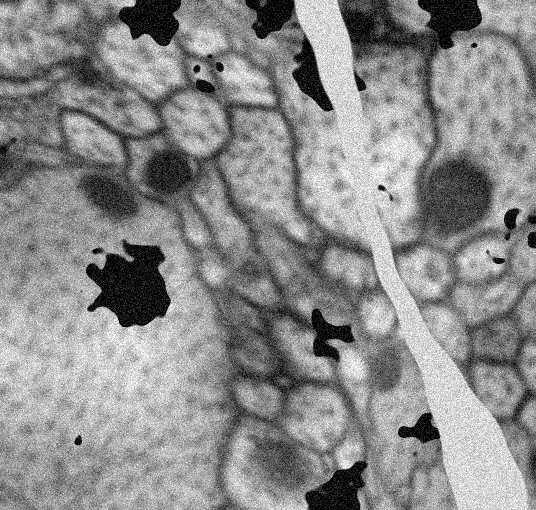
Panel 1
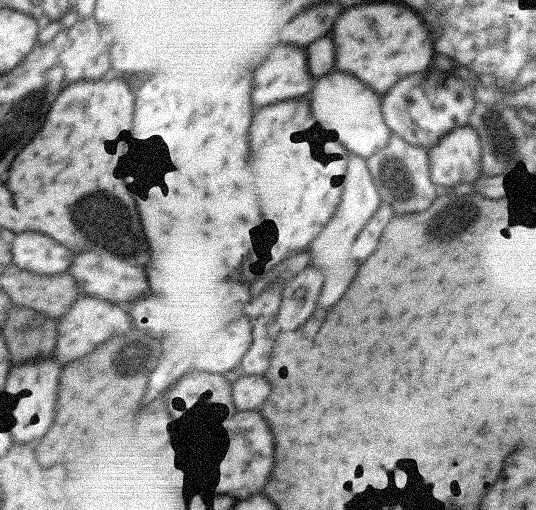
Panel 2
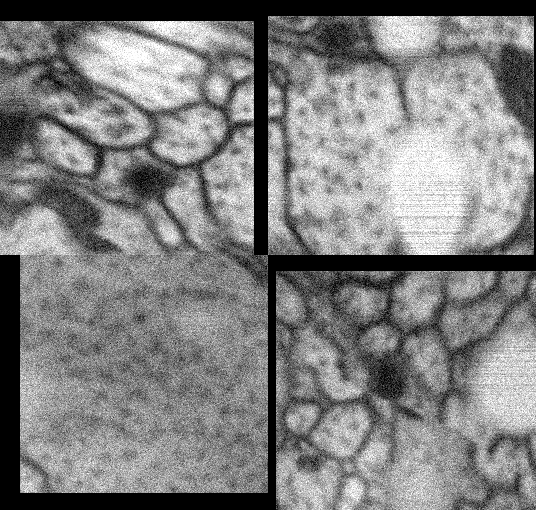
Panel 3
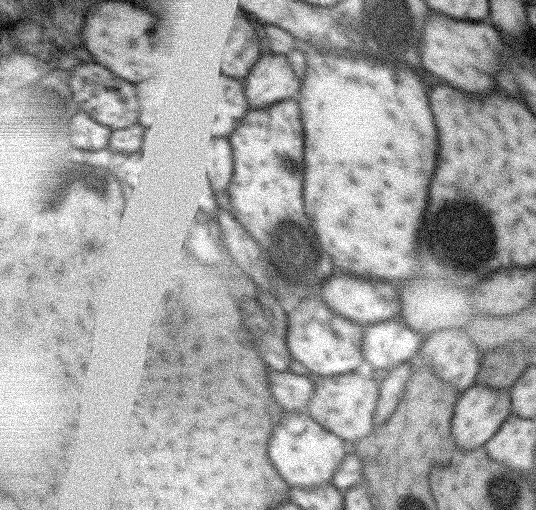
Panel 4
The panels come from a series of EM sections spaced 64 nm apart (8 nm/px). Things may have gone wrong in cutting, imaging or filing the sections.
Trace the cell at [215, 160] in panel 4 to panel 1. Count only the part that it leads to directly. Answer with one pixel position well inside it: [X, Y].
[210, 195]

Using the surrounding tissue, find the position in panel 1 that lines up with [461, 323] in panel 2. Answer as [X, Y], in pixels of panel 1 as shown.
[81, 318]

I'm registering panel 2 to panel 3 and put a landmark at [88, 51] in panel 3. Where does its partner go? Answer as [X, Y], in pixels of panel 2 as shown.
[419, 36]

